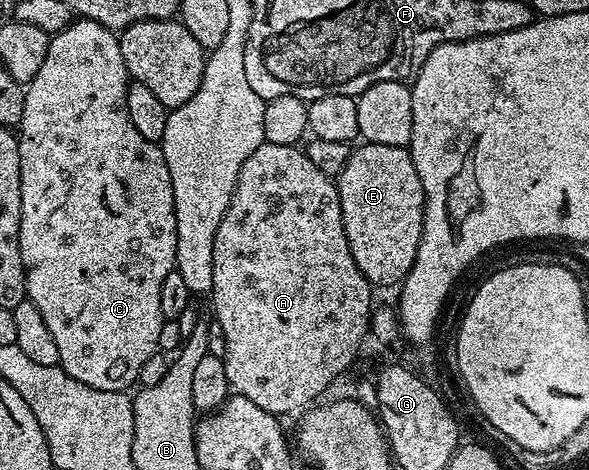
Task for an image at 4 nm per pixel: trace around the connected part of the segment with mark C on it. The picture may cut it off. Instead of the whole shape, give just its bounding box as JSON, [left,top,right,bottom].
[18,18,176,392]

